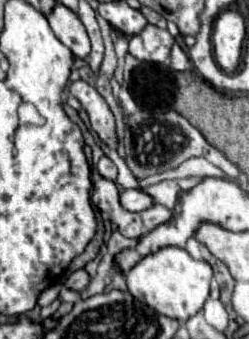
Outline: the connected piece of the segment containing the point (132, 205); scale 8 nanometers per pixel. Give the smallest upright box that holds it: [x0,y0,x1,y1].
[120,190,154,212]

